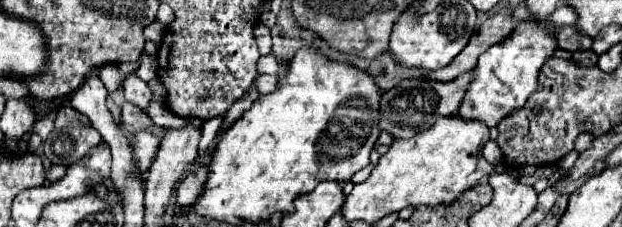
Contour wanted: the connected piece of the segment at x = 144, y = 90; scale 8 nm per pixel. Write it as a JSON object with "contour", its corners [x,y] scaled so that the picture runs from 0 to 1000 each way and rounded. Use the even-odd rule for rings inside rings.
{"contour":[[[211,322],[198,366],[198,401],[201,401],[201,436],[207,454],[220,463],[230,498],[236,498],[236,471],[243,454],[243,392],[233,357],[227,357],[217,322]]]}

